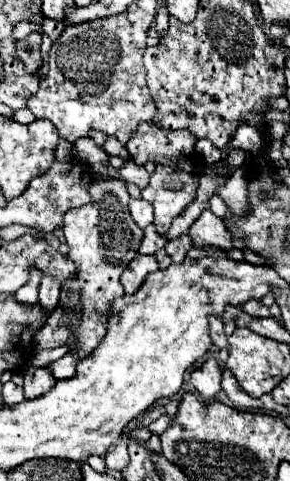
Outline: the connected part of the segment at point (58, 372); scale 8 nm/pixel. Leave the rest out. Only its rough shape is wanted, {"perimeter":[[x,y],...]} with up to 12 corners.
{"perimeter":[[72,353],[52,361],[48,369],[54,379],[68,379],[76,373],[78,361]]}

